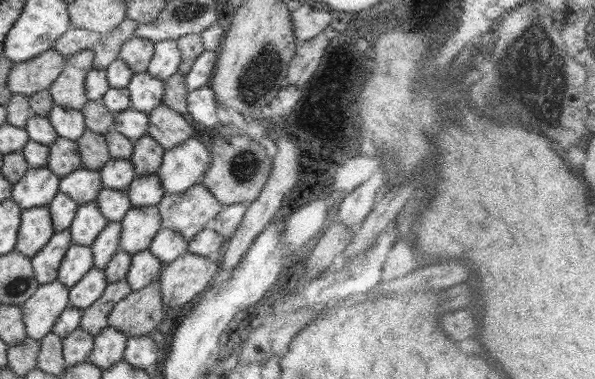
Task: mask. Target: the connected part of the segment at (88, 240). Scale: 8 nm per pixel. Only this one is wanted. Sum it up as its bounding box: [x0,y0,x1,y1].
[69,201,109,246]

